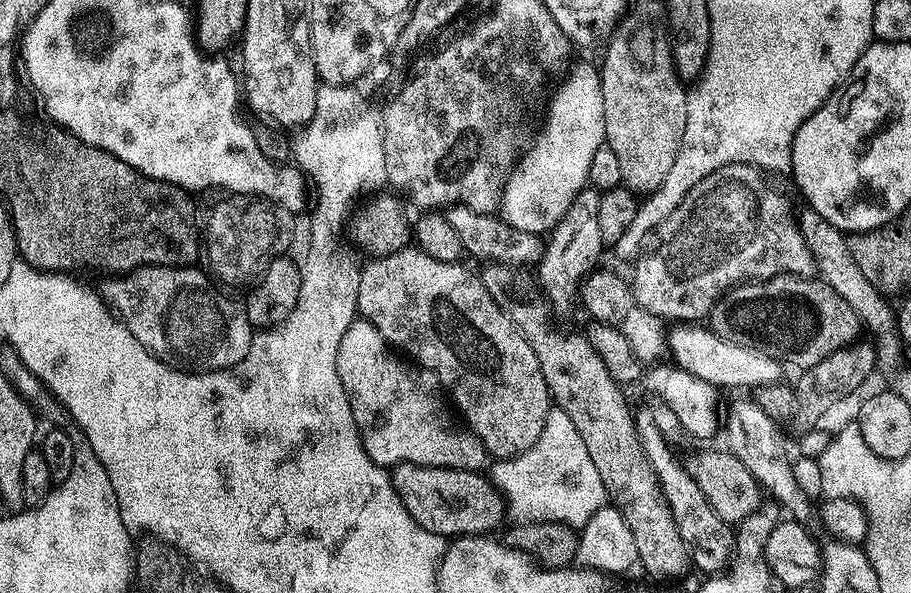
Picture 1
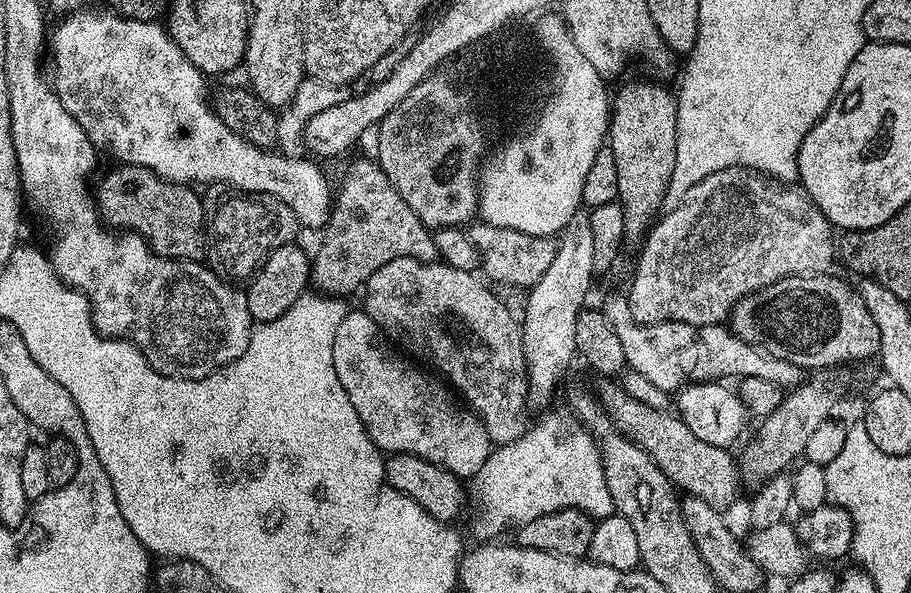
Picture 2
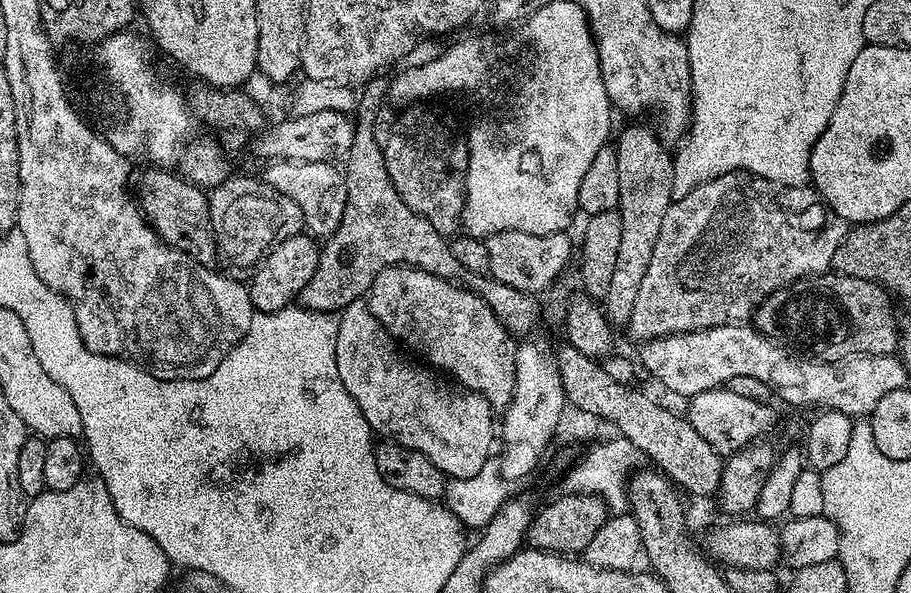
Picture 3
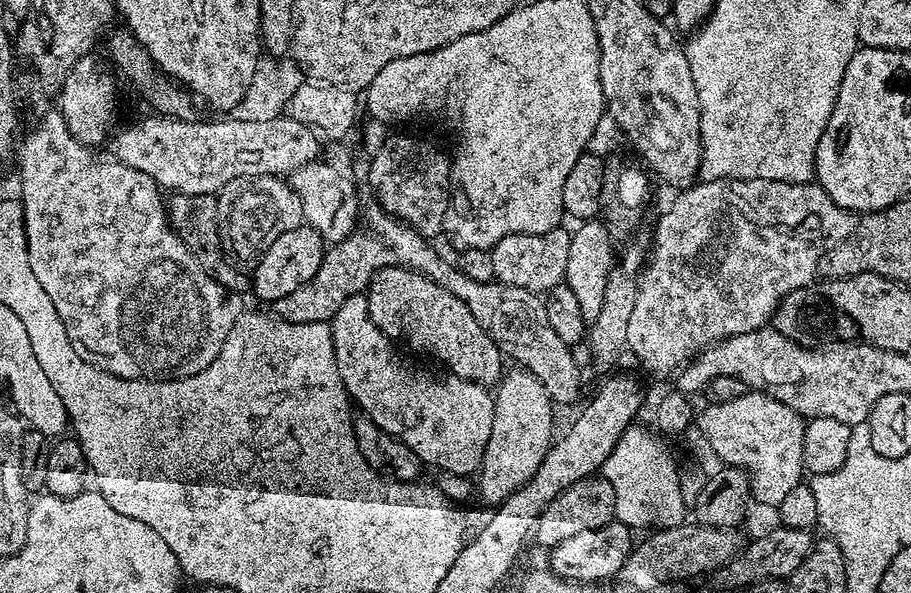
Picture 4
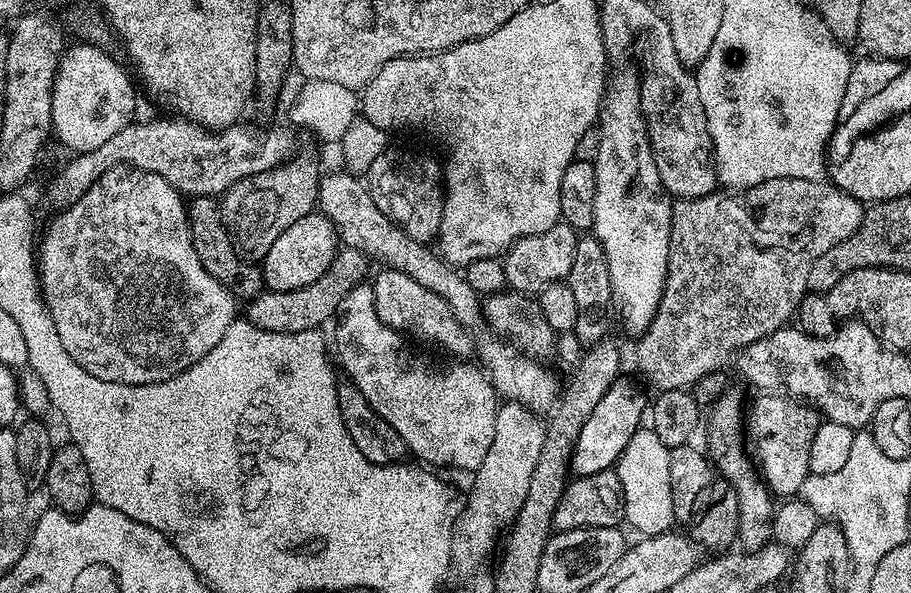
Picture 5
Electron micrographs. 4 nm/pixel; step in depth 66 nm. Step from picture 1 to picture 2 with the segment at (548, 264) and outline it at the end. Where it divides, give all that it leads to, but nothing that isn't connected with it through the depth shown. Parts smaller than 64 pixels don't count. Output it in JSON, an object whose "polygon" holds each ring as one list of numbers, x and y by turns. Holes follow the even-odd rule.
{"polygon":[[578,214,569,222,564,231,559,233,554,262,550,262,546,274,542,274,540,281,527,293,528,309,522,316,522,335,524,338,524,357,528,363,528,398,533,405,547,409,564,371,572,362,572,355,577,355,576,327,584,299,588,296,588,287,592,284,592,276,596,272,594,266,594,230,590,226,587,215]]}

